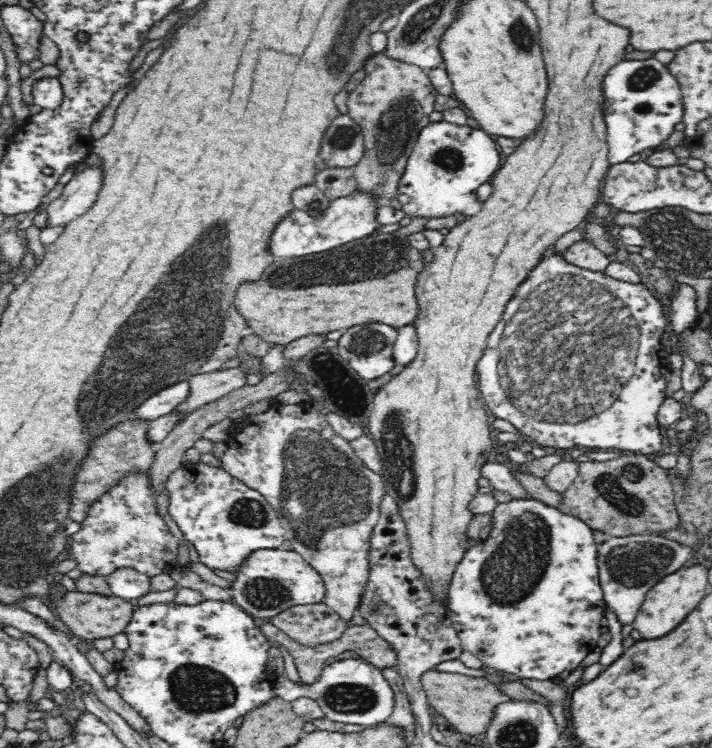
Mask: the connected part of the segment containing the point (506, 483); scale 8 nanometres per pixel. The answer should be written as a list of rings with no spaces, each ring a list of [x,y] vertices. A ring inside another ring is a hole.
[[[486,462],[480,468],[482,478],[488,480],[489,488],[508,492],[514,499],[536,499],[527,492],[527,488],[512,474],[512,472],[503,463]]]

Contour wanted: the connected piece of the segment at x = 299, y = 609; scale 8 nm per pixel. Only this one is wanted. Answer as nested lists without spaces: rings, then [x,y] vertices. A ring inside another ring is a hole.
[[[325,603],[292,606],[266,621],[291,640],[310,648],[338,641],[348,628],[346,621]]]

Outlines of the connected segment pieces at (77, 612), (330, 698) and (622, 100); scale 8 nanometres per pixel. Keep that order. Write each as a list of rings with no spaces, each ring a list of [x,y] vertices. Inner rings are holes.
[[[67,592],[54,610],[58,611],[60,621],[66,625],[66,629],[72,636],[86,642],[96,642],[100,639],[114,637],[118,634],[125,633],[128,622],[130,622],[134,612],[131,601],[121,597],[109,598],[100,594],[86,594],[84,592]]]
[[[362,659],[345,660],[343,663],[326,665],[320,673],[319,679],[312,684],[296,684],[296,682],[289,680],[285,674],[278,676],[273,684],[275,693],[279,698],[290,703],[302,697],[312,698],[312,700],[320,706],[326,718],[334,722],[343,722],[344,724],[361,724],[362,726],[374,727],[375,725],[385,722],[393,713],[395,706],[394,691],[391,689],[381,669],[371,665],[369,662]]]
[[[624,60],[605,79],[607,127],[606,144],[610,165],[627,162],[631,156],[658,148],[670,138],[674,126],[683,122],[684,100],[678,79],[662,62],[650,60]]]

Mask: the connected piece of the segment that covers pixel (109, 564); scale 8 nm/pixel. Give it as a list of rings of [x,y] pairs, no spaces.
[[[142,473],[140,476],[130,476],[120,485],[116,485],[110,492],[100,497],[89,510],[88,517],[82,521],[81,528],[71,537],[69,559],[77,563],[77,569],[90,576],[106,577],[114,574],[120,569],[132,569],[139,574],[148,577],[158,574],[168,574],[179,566],[178,546],[176,537],[169,531],[164,519],[159,514],[152,497],[152,487],[148,483],[148,474]]]

